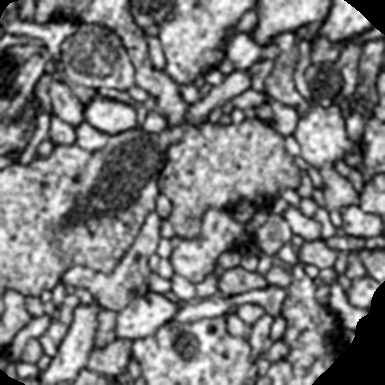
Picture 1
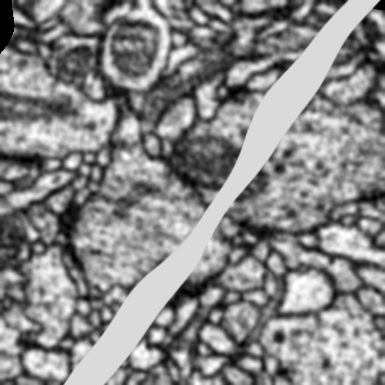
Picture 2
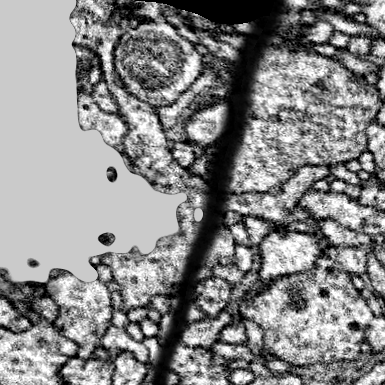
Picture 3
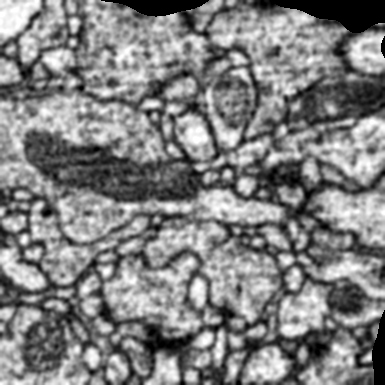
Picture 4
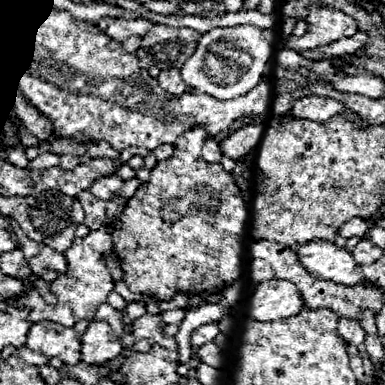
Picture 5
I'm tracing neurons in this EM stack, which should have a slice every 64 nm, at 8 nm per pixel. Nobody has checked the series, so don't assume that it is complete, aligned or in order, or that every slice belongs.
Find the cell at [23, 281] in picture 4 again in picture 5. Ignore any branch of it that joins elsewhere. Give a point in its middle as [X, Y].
[275, 300]

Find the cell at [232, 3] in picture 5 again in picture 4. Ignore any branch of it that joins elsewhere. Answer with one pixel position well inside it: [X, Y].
[229, 100]

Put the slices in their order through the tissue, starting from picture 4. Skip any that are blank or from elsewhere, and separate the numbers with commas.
4, 1, 3, 2, 5

